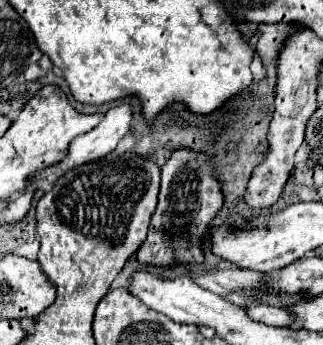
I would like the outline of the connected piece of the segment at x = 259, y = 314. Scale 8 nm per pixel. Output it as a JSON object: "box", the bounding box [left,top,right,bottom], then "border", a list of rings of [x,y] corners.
{"box":[248,305,294,327],"border":[[[272,305],[248,307],[248,315],[254,321],[262,321],[262,323],[274,325],[274,327],[290,327],[294,321],[294,313],[290,313],[284,307],[272,307]]]}

